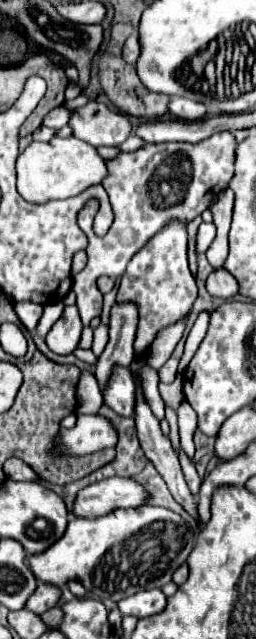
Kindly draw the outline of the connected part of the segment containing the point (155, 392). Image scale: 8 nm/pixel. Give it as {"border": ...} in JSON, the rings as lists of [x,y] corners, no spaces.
{"border":[[[145,365],[145,367],[141,367],[139,375],[141,375],[141,379],[143,379],[145,399],[147,399],[149,407],[151,407],[151,411],[153,411],[153,415],[155,415],[159,421],[163,421],[163,419],[165,419],[165,403],[163,403],[163,399],[161,399],[161,395],[159,395],[159,375],[157,375],[157,371],[155,371],[153,367]]]}

